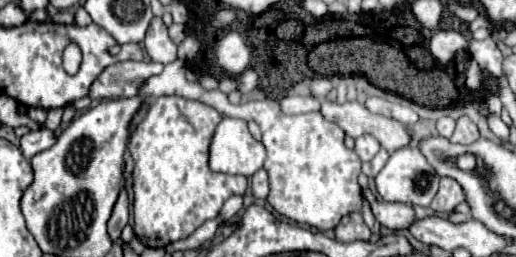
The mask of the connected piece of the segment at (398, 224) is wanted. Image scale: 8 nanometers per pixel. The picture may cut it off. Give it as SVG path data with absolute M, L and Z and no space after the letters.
M366 190L366 198L372 204L372 212L376 220L388 230L394 230L394 232L408 230L408 226L412 226L412 222L416 220L416 212L412 204L396 204L396 202L384 202L384 200L378 202L370 190Z

